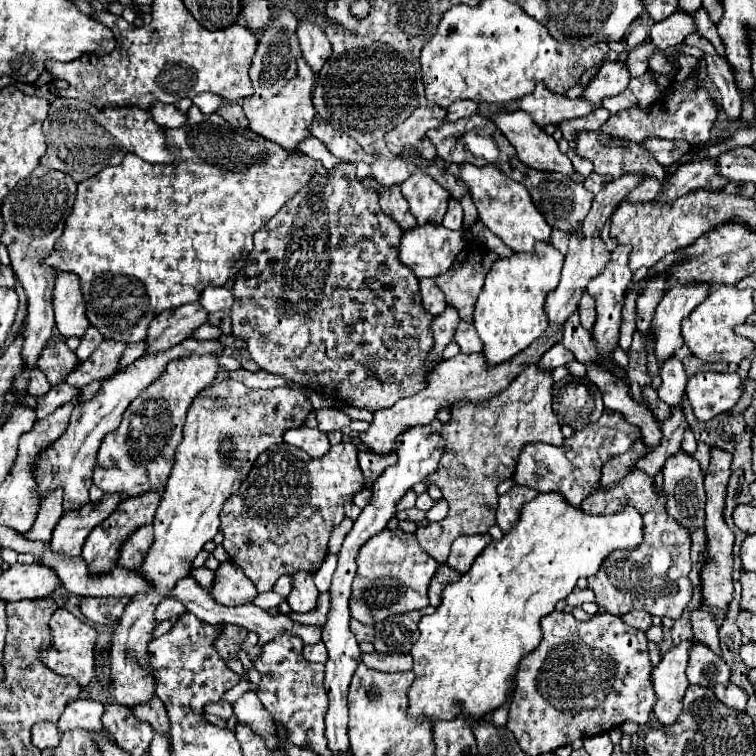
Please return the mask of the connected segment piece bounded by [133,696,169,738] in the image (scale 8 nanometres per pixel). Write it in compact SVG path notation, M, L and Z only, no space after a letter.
M157 696L151 698L151 702L145 702L143 706L135 706L133 714L135 714L135 718L139 718L143 722L149 722L155 732L167 734L167 738L169 738L169 718L167 718L167 710L165 710L163 702Z

